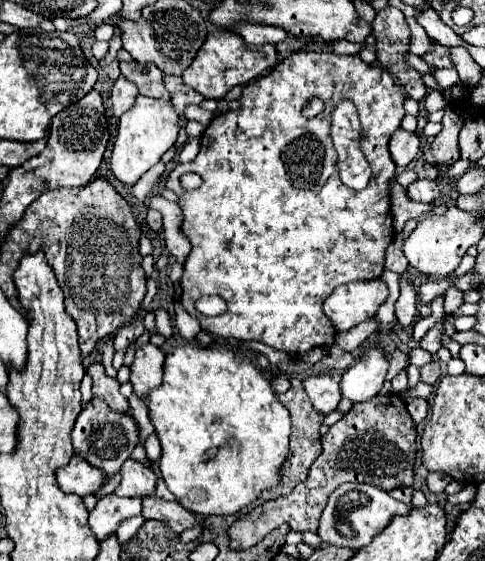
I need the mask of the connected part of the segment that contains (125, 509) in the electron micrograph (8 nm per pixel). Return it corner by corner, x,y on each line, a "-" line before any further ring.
117,494
103,496
89,512
89,528
95,534
95,538
101,542
113,536
123,520
139,516
141,502
143,498
121,498

